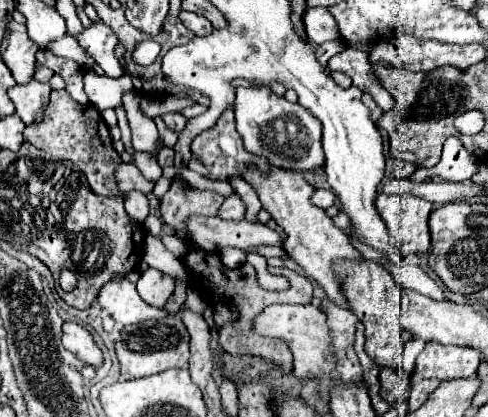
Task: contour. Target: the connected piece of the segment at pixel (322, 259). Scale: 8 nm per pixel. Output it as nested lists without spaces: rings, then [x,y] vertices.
[[[249,167],[249,171],[245,171],[243,177],[255,189],[259,201],[263,203],[263,209],[269,211],[271,217],[277,221],[277,225],[287,233],[283,249],[289,253],[289,257],[297,265],[301,265],[303,271],[325,289],[325,293],[331,301],[335,301],[341,307],[347,307],[347,303],[341,295],[341,289],[339,289],[339,281],[331,271],[331,263],[337,257],[359,259],[361,253],[351,245],[345,231],[335,227],[333,219],[325,213],[325,209],[315,207],[311,203],[315,187],[305,179],[305,173],[303,171],[285,171],[281,167],[271,167],[269,173],[261,173],[261,171],[253,171],[253,167]]]

